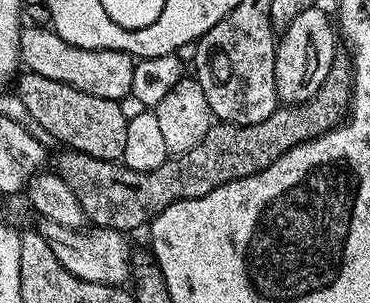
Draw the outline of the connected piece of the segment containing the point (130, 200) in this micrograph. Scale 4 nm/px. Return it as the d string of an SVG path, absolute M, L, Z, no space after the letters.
M337 59L330 67L328 78L318 87L318 91L311 99L291 107L273 108L270 119L253 121L251 123L216 123L206 131L205 137L190 151L169 156L162 167L154 167L154 171L134 171L128 169L122 163L115 161L99 161L85 153L79 153L77 149L65 148L64 153L55 154L54 172L61 177L74 191L78 198L78 203L82 203L82 211L88 216L89 222L93 226L101 229L118 229L129 231L147 226L166 207L170 207L175 201L185 201L186 199L198 199L202 195L210 195L214 187L222 187L234 179L242 179L270 167L286 151L290 151L294 146L301 145L307 141L312 141L316 137L321 137L323 133L328 133L335 129L347 118L349 108L352 104L352 67L347 60Z

